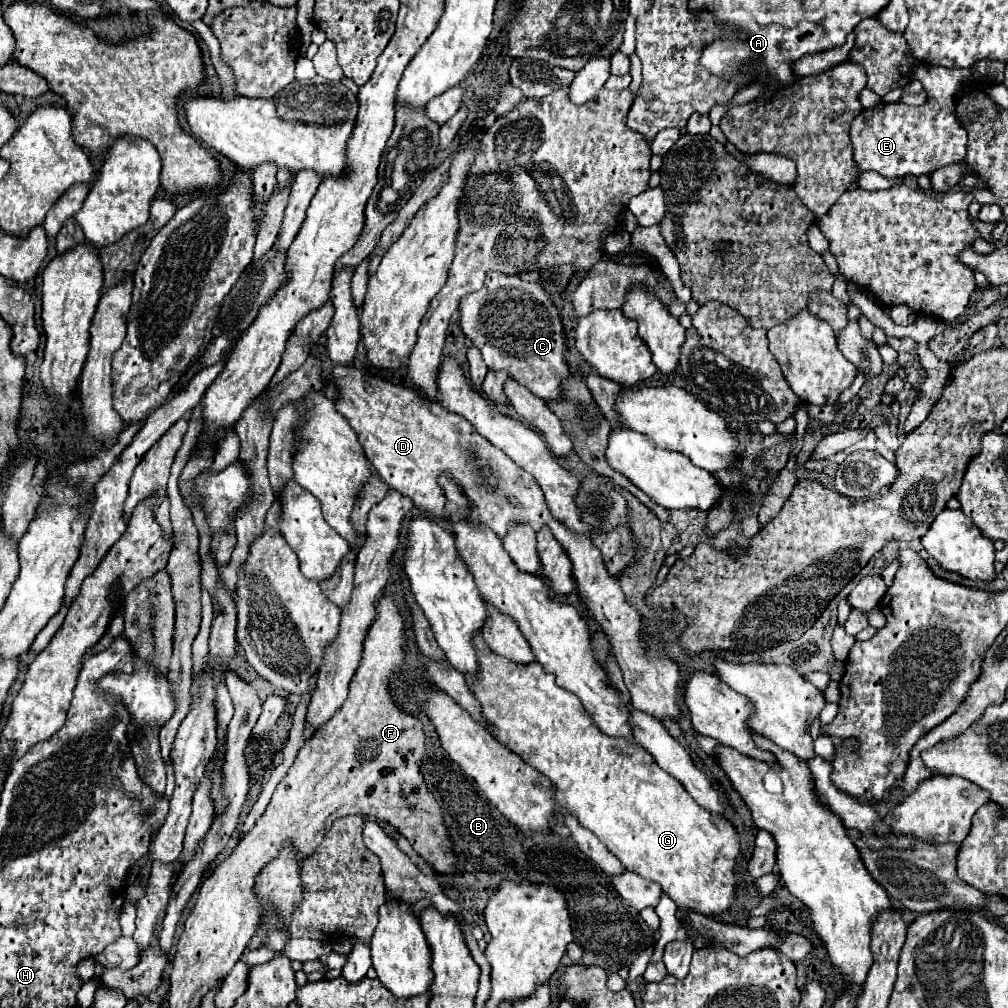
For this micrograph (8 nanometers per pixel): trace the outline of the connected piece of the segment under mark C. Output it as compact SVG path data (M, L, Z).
M488 274L482 290L472 292L460 300L460 328L474 342L474 346L482 352L484 362L490 370L504 370L512 380L526 386L532 394L542 400L562 400L564 390L562 384L570 376L568 360L566 360L566 340L564 328L560 320L560 312L550 300L550 296L542 290L540 284L526 282L520 276L504 276L504 274Z

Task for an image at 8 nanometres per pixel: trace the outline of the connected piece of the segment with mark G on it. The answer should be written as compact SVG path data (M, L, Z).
M480 634L476 636L476 650L480 670L472 676L468 674L466 682L472 686L472 692L482 704L484 718L496 726L496 736L502 744L556 784L558 804L576 814L580 824L592 830L626 870L660 884L662 892L668 894L680 908L690 908L704 916L720 916L728 912L728 906L736 900L734 864L740 852L734 826L726 818L700 808L684 786L664 772L642 746L602 734L578 696L560 688L554 682L554 676L544 672L538 662L520 666L504 660L486 646Z

